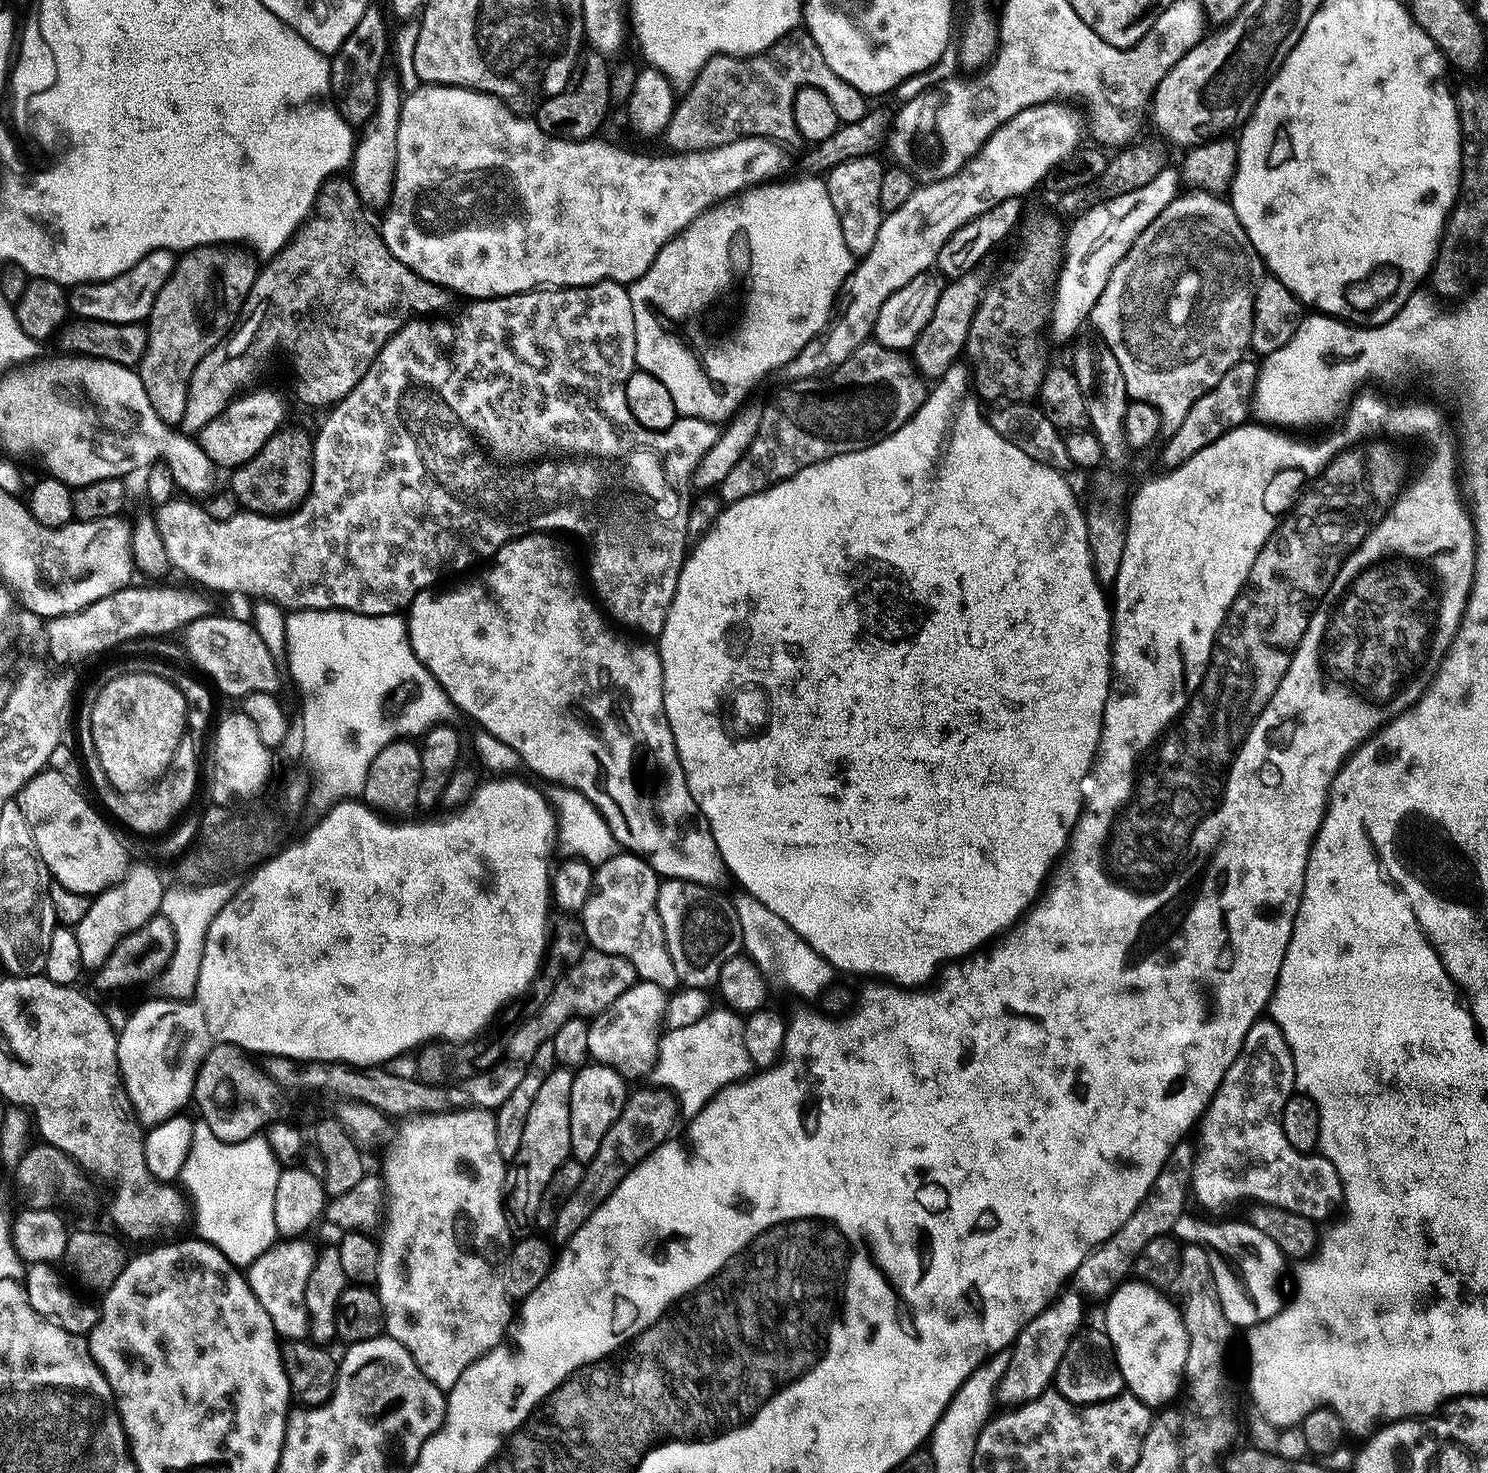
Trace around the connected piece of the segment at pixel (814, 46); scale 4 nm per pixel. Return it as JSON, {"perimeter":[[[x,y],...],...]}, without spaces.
{"perimeter":[[[806,30],[788,32],[778,42],[769,44],[765,52],[757,56],[715,56],[702,66],[702,70],[687,85],[685,96],[679,97],[675,110],[668,123],[666,139],[673,153],[701,152],[704,148],[716,148],[726,142],[734,142],[747,136],[761,136],[767,140],[789,142],[797,139],[794,122],[794,98],[798,90],[813,88],[822,90],[826,98],[830,98],[834,110],[838,114],[841,125],[858,122],[870,109],[869,97],[854,86],[850,86],[830,66],[826,66],[826,58],[822,58],[822,50],[818,50],[818,42]]]}

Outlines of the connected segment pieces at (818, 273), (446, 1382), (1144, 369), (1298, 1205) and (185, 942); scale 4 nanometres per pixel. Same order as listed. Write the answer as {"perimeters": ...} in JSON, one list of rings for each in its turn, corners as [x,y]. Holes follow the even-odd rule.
{"perimeters":[[[[805,175],[804,180],[788,180],[757,184],[744,189],[743,192],[719,204],[698,213],[670,242],[658,250],[654,262],[650,262],[650,270],[642,274],[642,278],[633,280],[627,285],[630,294],[630,306],[634,310],[634,342],[636,343],[636,367],[646,374],[654,374],[662,386],[674,398],[674,406],[681,417],[704,419],[711,422],[727,422],[740,411],[744,400],[752,392],[752,387],[763,376],[775,370],[776,364],[785,366],[799,354],[796,344],[806,346],[811,339],[823,333],[833,319],[832,303],[836,295],[841,295],[846,281],[854,269],[854,257],[842,238],[842,226],[838,222],[838,214],[834,210],[834,202],[828,197],[828,185],[815,175]],[[760,304],[764,304],[764,328],[750,328],[750,322],[760,322]]],[[[464,1106],[461,1112],[452,1111],[432,1110],[427,1114],[416,1114],[405,1119],[401,1123],[404,1125],[397,1130],[396,1137],[388,1148],[388,1157],[384,1160],[384,1172],[382,1171],[388,1221],[383,1221],[384,1233],[378,1236],[380,1261],[374,1285],[375,1291],[380,1293],[380,1301],[384,1307],[384,1327],[387,1335],[393,1336],[398,1342],[402,1342],[402,1346],[406,1346],[406,1350],[410,1350],[418,1370],[422,1370],[422,1374],[426,1374],[426,1378],[430,1378],[430,1382],[434,1382],[434,1386],[441,1390],[452,1388],[454,1382],[458,1382],[462,1370],[466,1370],[466,1366],[485,1356],[490,1349],[498,1347],[514,1320],[514,1304],[504,1292],[504,1278],[498,1271],[514,1243],[514,1237],[506,1211],[506,1161],[498,1150],[496,1118],[487,1108]]],[[[1192,190],[1187,194],[1189,196],[1177,195],[1176,200],[1170,202],[1170,206],[1166,206],[1166,210],[1162,210],[1162,214],[1158,214],[1158,218],[1150,222],[1150,226],[1146,226],[1146,230],[1142,230],[1142,234],[1136,239],[1132,249],[1124,255],[1122,262],[1118,262],[1118,266],[1110,274],[1106,282],[1106,290],[1102,290],[1090,317],[1090,324],[1096,327],[1095,335],[1108,345],[1114,358],[1118,358],[1118,366],[1122,366],[1122,378],[1126,378],[1126,390],[1129,397],[1156,408],[1160,413],[1160,430],[1164,434],[1176,432],[1178,426],[1182,426],[1182,418],[1190,414],[1190,406],[1194,406],[1194,402],[1198,402],[1202,394],[1206,394],[1211,388],[1216,388],[1222,374],[1226,374],[1230,366],[1245,359],[1252,343],[1252,311],[1256,297],[1254,285],[1262,272],[1260,255],[1254,250],[1246,230],[1238,222],[1231,203],[1211,192]]],[[[1261,1018],[1250,1026],[1238,1058],[1226,1070],[1226,1078],[1218,1086],[1211,1104],[1198,1121],[1200,1137],[1194,1140],[1195,1160],[1190,1173],[1190,1192],[1204,1208],[1220,1208],[1235,1200],[1248,1200],[1273,1204],[1287,1212],[1305,1216],[1313,1222],[1327,1221],[1332,1211],[1341,1207],[1344,1191],[1338,1178],[1338,1170],[1323,1154],[1309,1154],[1294,1150],[1282,1134],[1282,1110],[1294,1095],[1296,1075],[1290,1046],[1270,1018]]],[[[204,882],[200,885],[180,886],[176,894],[164,894],[160,912],[174,927],[175,952],[154,984],[157,990],[155,993],[163,999],[186,1002],[195,995],[198,976],[201,974],[202,954],[205,953],[206,934],[221,905],[230,900],[230,888],[228,882]]]]}

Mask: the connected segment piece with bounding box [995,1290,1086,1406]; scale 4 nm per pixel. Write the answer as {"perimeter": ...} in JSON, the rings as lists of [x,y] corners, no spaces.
{"perimeter":[[[1074,1290],[1061,1291],[1060,1295],[1038,1313],[1016,1336],[1016,1342],[1010,1351],[1012,1357],[1006,1366],[1006,1374],[1002,1374],[1000,1385],[996,1387],[995,1399],[1004,1406],[1019,1406],[1038,1398],[1049,1391],[1056,1379],[1056,1371],[1062,1362],[1062,1354],[1066,1354],[1066,1346],[1081,1331],[1080,1323],[1084,1320],[1086,1302]]]}

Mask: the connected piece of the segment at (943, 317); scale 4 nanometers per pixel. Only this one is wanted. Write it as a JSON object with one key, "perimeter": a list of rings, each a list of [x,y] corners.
{"perimeter":[[[969,274],[945,283],[940,289],[938,306],[934,306],[934,314],[930,314],[930,322],[920,331],[920,336],[910,349],[910,355],[919,370],[926,378],[939,378],[947,368],[961,359],[962,349],[967,345],[970,334],[970,322],[980,305],[980,297],[984,295],[985,281],[975,280]]]}

